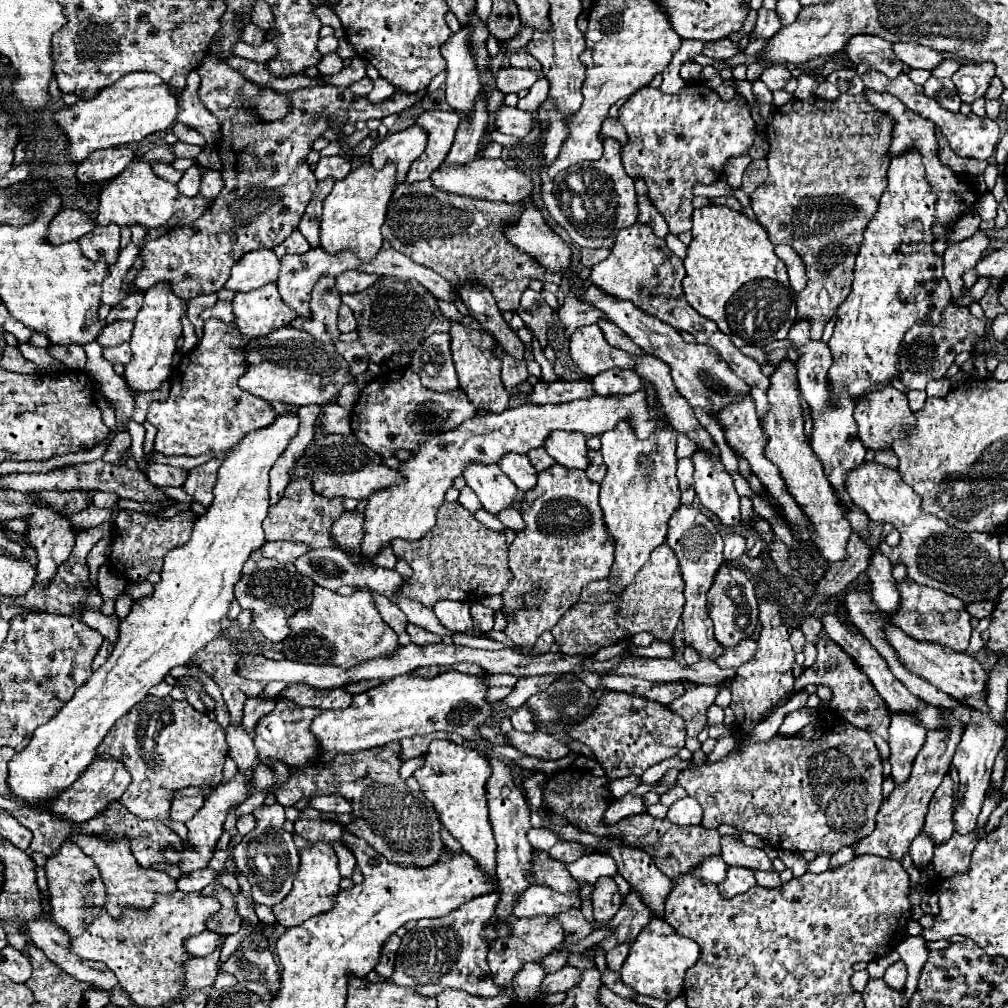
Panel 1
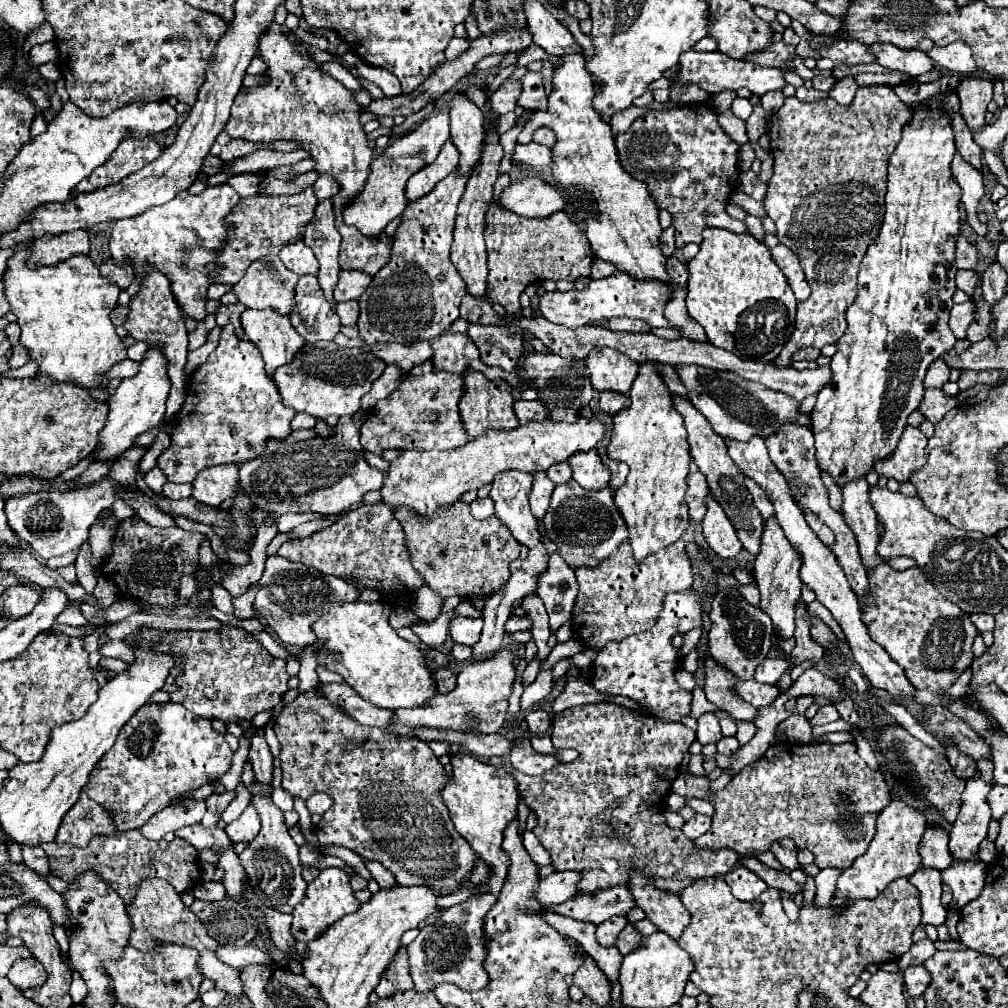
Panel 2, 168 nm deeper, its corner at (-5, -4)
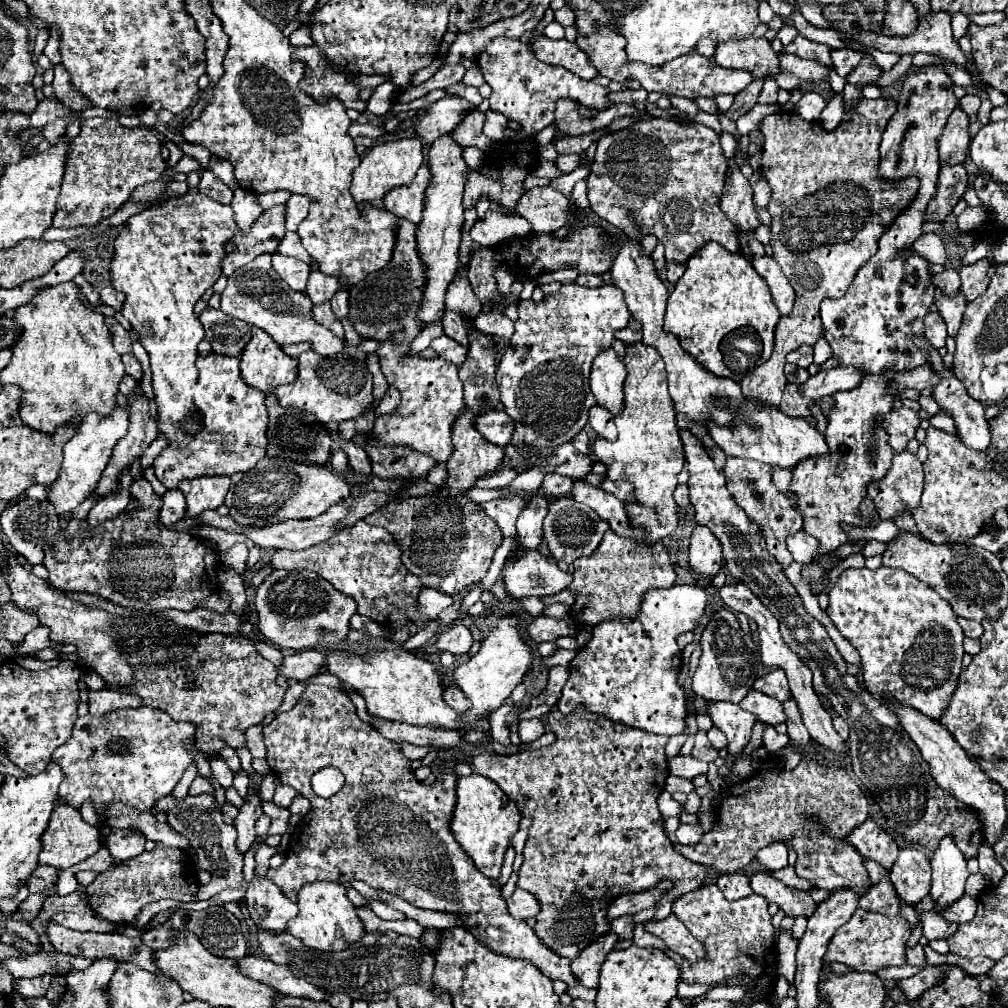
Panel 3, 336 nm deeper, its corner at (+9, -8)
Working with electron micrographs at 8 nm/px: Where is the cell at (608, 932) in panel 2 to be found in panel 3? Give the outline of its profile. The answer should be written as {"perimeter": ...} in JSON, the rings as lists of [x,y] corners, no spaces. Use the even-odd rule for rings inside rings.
{"perimeter":[[[606,932],[604,936],[600,936],[600,940],[588,944],[588,948],[584,948],[584,952],[576,956],[576,960],[572,960],[572,972],[580,978],[582,986],[598,988],[600,968],[606,960],[606,954],[614,948],[616,940],[618,940],[616,934]]]}

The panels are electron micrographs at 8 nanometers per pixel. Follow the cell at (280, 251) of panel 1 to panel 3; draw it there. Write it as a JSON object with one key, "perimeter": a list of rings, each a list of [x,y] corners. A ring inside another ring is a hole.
{"perimeter":[[[274,252],[272,254],[272,268],[282,276],[282,280],[292,290],[304,292],[304,288],[308,284],[308,274],[310,274],[310,266],[306,262],[292,258],[292,256],[284,256],[280,252]]]}

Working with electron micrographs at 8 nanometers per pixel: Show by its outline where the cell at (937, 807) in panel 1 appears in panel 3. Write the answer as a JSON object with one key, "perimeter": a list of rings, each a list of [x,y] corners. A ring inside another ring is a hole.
{"perimeter":[[[914,846],[902,848],[898,860],[890,870],[890,880],[898,892],[898,896],[916,906],[930,892],[930,860]]]}

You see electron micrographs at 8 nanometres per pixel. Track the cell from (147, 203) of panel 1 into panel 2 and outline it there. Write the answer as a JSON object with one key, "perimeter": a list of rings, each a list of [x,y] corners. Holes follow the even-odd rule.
{"perimeter":[[[208,186],[202,194],[180,192],[174,200],[142,212],[142,216],[116,220],[110,252],[114,264],[122,266],[128,262],[134,268],[134,274],[140,278],[140,284],[146,278],[146,266],[162,272],[170,280],[172,294],[178,302],[178,308],[184,316],[202,322],[206,318],[206,290],[212,284],[206,264],[214,264],[218,252],[226,246],[226,222],[224,218],[238,204],[238,192],[228,186]]]}

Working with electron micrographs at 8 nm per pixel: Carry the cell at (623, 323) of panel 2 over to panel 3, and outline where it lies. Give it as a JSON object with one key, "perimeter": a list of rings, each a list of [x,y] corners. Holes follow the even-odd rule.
{"perimeter":[[[631,318],[628,326],[622,328],[620,332],[616,332],[616,338],[622,340],[624,344],[632,344],[632,342],[642,340],[642,329],[640,323],[638,323],[634,318]]]}

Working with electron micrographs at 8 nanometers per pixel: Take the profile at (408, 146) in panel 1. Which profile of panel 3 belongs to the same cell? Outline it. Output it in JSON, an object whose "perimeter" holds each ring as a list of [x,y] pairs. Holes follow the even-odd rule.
{"perimeter":[[[446,96],[442,100],[438,100],[434,104],[434,108],[430,108],[420,124],[418,124],[418,130],[416,130],[416,136],[420,140],[424,140],[424,144],[432,144],[438,136],[446,134],[446,132],[452,132],[458,122],[462,120],[462,114],[470,110],[470,102],[466,102],[464,98],[460,96]]]}

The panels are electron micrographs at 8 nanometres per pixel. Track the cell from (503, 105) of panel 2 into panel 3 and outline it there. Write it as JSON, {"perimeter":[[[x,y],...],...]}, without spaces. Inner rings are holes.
{"perimeter":[[[472,110],[464,122],[460,122],[456,126],[456,132],[452,134],[454,140],[460,144],[460,146],[476,146],[480,148],[482,152],[490,152],[494,150],[494,140],[490,140],[484,132],[482,132],[482,126],[486,122],[486,114],[480,112],[480,110]]]}

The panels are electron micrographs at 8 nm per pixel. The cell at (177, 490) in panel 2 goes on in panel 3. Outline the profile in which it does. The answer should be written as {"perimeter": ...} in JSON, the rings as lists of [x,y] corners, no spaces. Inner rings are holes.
{"perimeter":[[[178,488],[164,492],[162,496],[162,508],[160,508],[160,520],[164,524],[174,524],[184,518],[186,514],[186,500]]]}

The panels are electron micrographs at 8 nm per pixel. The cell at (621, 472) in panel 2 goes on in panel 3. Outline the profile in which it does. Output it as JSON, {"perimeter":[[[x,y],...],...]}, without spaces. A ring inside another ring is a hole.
{"perimeter":[[[604,478],[602,480],[602,488],[606,490],[606,492],[610,492],[610,494],[614,494],[618,500],[624,500],[624,498],[632,498],[632,484],[628,484],[628,482],[614,482],[614,480],[608,480],[608,478]]]}

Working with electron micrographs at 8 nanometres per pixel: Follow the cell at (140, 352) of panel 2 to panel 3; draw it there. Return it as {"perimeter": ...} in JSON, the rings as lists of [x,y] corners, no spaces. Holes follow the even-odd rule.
{"perimeter":[[[130,353],[123,355],[121,359],[125,366],[126,374],[130,374],[134,380],[139,381],[142,378],[142,367],[136,356]]]}

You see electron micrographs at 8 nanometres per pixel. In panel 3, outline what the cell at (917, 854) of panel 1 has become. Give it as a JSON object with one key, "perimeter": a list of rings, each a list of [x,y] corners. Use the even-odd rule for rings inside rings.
{"perimeter":[[[928,910],[920,914],[920,922],[922,922],[922,936],[932,940],[932,938],[948,938],[956,932],[956,924],[944,920],[942,916],[936,916],[936,910]]]}

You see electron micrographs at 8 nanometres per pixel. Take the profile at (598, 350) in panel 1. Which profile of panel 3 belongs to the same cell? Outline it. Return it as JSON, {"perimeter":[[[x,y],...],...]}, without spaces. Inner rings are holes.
{"perimeter":[[[612,348],[600,352],[596,360],[592,362],[590,372],[590,388],[596,398],[596,402],[604,408],[608,408],[612,414],[618,414],[624,404],[622,384],[626,378],[624,362],[612,352]]]}

